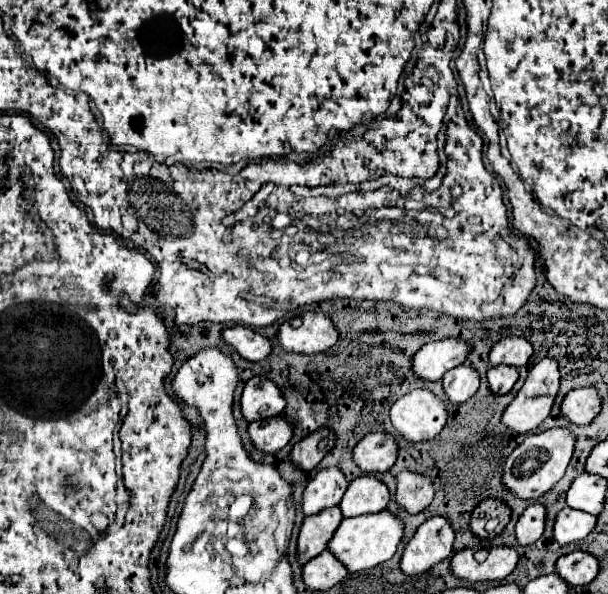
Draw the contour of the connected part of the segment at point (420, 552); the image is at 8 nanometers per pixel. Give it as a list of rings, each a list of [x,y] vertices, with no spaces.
[[[435,515],[427,519],[405,547],[401,559],[401,571],[407,575],[425,573],[429,567],[437,565],[439,561],[451,555],[453,539],[455,531],[447,517]]]

